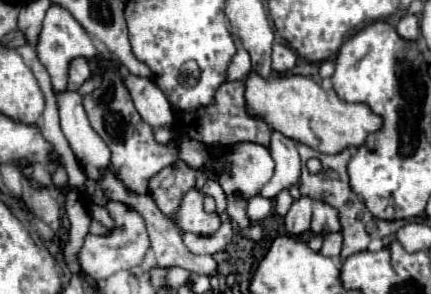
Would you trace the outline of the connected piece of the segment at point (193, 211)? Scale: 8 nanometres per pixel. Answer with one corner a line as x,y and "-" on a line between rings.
189,189
183,199
179,209
171,215
171,219
177,223
177,227
181,229
181,233
195,233
195,235
215,235
217,229
221,227
221,219
219,215
207,213
203,207
203,197
205,193
199,189

